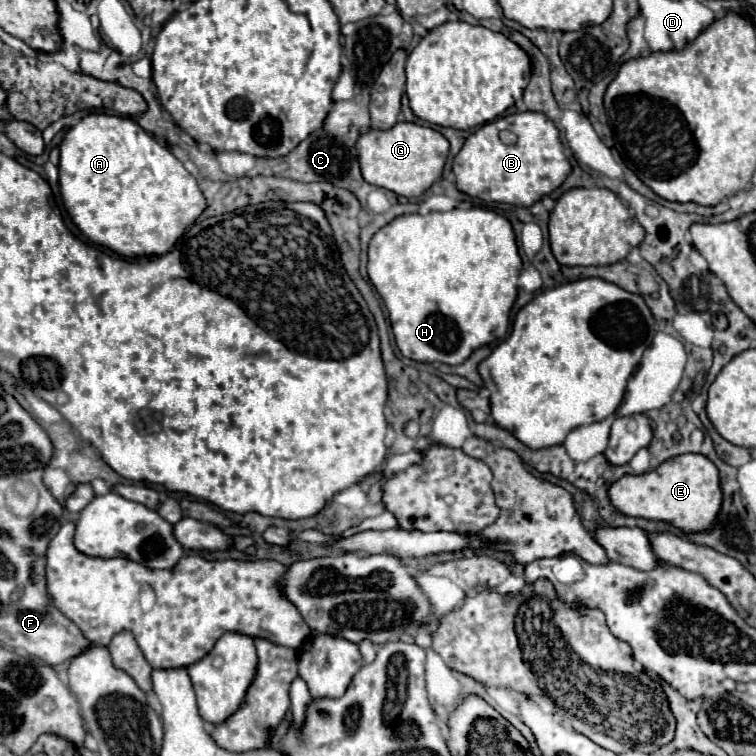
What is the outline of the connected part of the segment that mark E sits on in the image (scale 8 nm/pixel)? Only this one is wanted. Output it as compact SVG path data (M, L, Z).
M679 454L665 460L651 472L625 474L607 488L611 506L625 514L647 520L669 522L685 534L707 532L717 522L721 510L721 482L717 466L703 454Z

